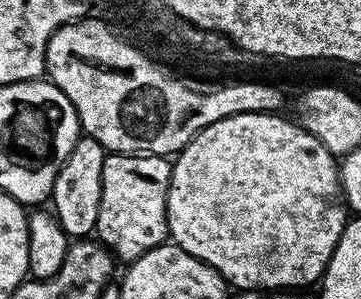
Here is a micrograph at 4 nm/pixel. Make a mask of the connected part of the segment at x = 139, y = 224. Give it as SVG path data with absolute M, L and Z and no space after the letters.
M106 154L95 235L120 262L122 259L122 264L134 263L169 239L167 193L172 172L170 160L164 155Z

